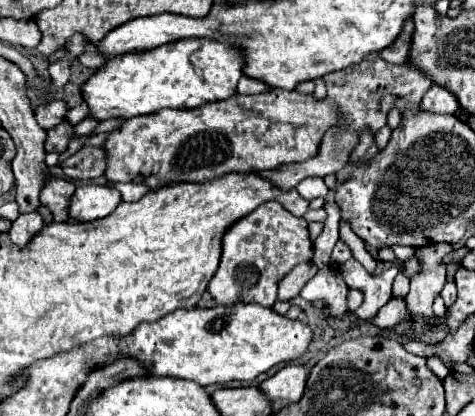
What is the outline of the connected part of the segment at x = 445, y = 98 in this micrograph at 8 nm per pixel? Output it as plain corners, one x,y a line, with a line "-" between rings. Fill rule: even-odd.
434,84
422,98
422,104
428,104
428,112
438,112
438,114
454,114
458,106
456,94
446,90
444,86

